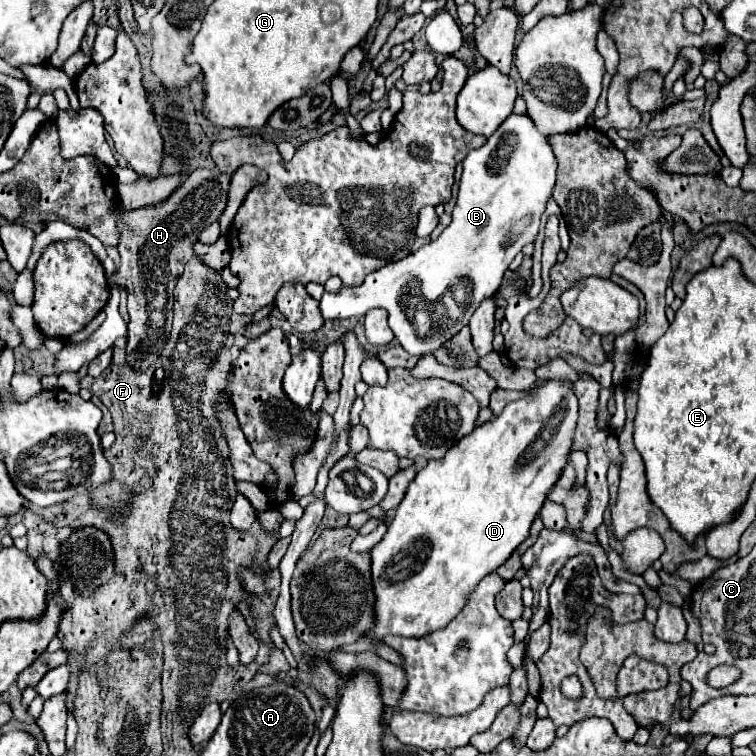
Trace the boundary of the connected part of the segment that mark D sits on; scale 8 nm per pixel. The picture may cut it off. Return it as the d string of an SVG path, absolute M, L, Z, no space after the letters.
M549 380L545 386L541 386L541 390L535 390L535 394L531 394L531 398L523 398L519 402L507 404L503 414L495 416L487 424L475 428L471 434L461 438L451 450L447 450L443 460L429 460L429 464L417 472L415 480L409 484L409 488L405 492L405 498L401 500L401 504L395 510L395 516L387 528L387 534L369 552L371 554L373 592L375 592L375 608L373 608L375 626L369 632L365 632L365 636L373 636L377 642L381 642L389 634L393 634L393 636L425 636L425 634L431 634L431 632L447 626L463 610L463 606L467 604L467 598L477 588L481 578L485 578L487 574L495 572L501 564L505 564L507 558L513 554L513 550L527 538L531 522L535 520L537 512L541 510L541 506L547 498L547 490L551 490L553 482L559 478L563 466L567 464L569 448L571 448L571 434L575 430L575 418L577 418L577 398L575 398L575 394L571 394L571 386L567 386L567 382Z

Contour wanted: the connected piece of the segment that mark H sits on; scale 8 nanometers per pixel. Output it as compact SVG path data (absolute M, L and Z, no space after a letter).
M197 168L175 192L151 206L119 214L123 226L123 242L119 242L121 266L111 278L111 286L125 286L129 290L129 334L127 334L127 364L135 372L145 372L155 364L167 338L173 320L173 290L183 272L183 266L193 256L191 244L199 234L213 224L227 204L229 174L217 170Z

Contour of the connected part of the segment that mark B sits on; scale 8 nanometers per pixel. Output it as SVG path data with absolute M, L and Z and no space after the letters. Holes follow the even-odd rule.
M511 114L487 142L471 150L463 160L463 176L459 196L453 210L453 222L441 232L435 242L421 246L399 262L387 264L365 278L361 286L341 286L339 292L325 292L321 298L321 314L325 320L345 320L362 317L374 308L387 308L391 330L405 350L413 356L423 356L437 350L445 340L455 336L477 310L483 298L489 298L501 286L503 274L525 244L535 242L539 220L553 194L557 178L557 158L547 134L541 134L529 114ZM423 308L423 334L417 328L417 312Z

